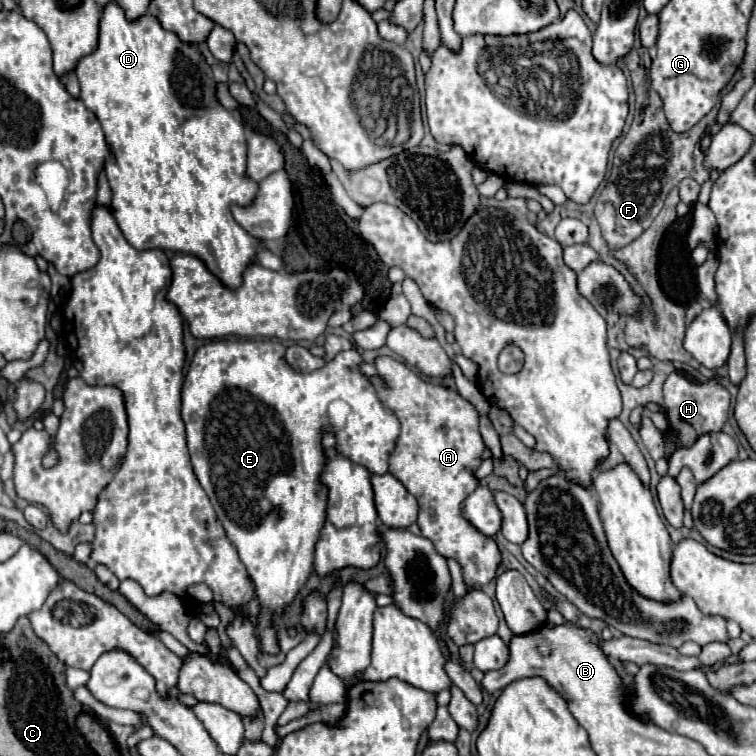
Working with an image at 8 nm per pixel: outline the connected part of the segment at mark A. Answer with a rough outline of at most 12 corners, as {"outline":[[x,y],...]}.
{"outline":[[376,358],[370,378],[402,430],[390,474],[418,526],[460,562],[496,578],[500,550],[460,516],[484,442],[456,390]]}

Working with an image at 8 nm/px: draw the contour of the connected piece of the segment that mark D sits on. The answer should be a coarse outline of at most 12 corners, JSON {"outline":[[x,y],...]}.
{"outline":[[110,2],[76,66],[138,250],[226,286],[266,250],[212,68]]}

